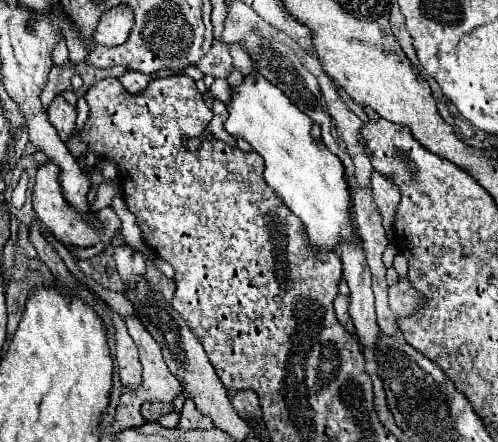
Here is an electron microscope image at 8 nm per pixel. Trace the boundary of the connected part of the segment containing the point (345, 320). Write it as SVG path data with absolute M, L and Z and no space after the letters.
M338 295L336 299L334 299L334 311L336 311L336 317L338 317L338 321L340 321L340 325L348 331L348 333L356 333L356 329L354 329L354 323L352 323L352 319L350 319L350 315L348 315L348 305L350 305L350 297L344 297L344 295Z

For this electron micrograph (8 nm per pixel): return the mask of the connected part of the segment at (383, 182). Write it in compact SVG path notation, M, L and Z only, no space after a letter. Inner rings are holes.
M372 171L372 179L370 179L370 189L372 189L372 199L376 203L376 207L380 209L384 227L388 229L388 233L392 231L392 223L394 223L394 209L400 201L400 189L394 185L394 181L386 179L384 175Z

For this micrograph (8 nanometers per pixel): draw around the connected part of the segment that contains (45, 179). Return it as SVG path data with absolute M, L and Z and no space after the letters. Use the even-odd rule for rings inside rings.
M44 163L44 165L38 167L36 185L34 185L34 211L36 211L36 217L78 259L90 259L90 257L102 253L106 247L110 247L112 239L120 233L120 219L112 211L112 207L108 207L108 213L96 213L96 217L100 221L100 229L92 227L90 217L84 217L74 207L70 207L70 203L66 201L66 197L62 193L58 177L60 177L60 169L54 163Z

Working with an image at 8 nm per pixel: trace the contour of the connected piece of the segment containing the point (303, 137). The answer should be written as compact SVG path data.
M252 73L244 77L244 81L236 87L232 87L230 103L228 107L228 119L224 121L224 129L234 137L234 139L244 139L252 145L256 153L262 155L266 169L264 169L264 179L266 183L282 197L282 201L292 209L296 217L306 225L306 233L310 241L322 249L336 249L338 241L344 237L352 237L352 225L350 225L350 193L344 181L344 165L336 155L320 141L310 135L312 129L312 119L302 113L292 101L276 89L270 81L260 77L258 73Z

